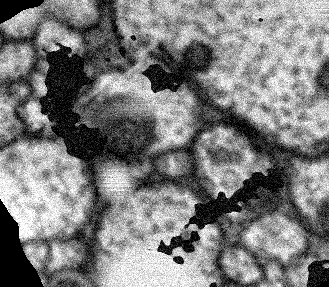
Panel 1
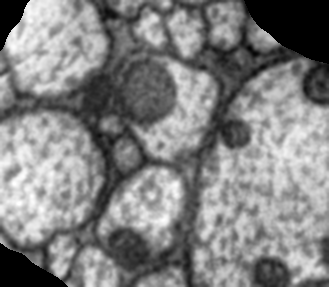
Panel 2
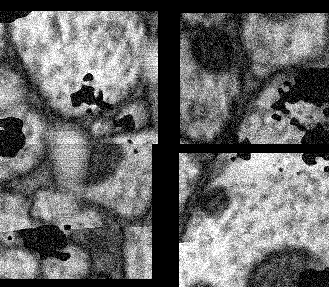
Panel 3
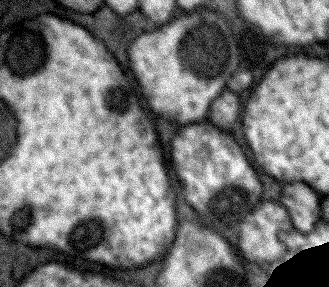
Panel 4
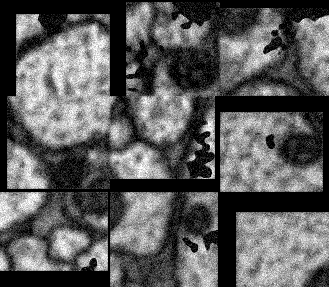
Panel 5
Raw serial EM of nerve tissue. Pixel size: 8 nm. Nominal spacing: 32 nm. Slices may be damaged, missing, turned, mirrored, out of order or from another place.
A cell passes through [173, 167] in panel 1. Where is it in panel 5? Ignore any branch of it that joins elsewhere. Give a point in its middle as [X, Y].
[118, 132]

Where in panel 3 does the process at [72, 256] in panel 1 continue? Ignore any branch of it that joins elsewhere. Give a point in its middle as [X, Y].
[1, 86]

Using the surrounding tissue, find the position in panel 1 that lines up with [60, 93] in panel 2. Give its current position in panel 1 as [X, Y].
[91, 201]

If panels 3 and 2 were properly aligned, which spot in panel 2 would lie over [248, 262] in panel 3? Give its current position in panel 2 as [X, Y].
[326, 145]

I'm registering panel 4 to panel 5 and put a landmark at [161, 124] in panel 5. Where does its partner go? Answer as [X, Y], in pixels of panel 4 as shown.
[195, 145]

